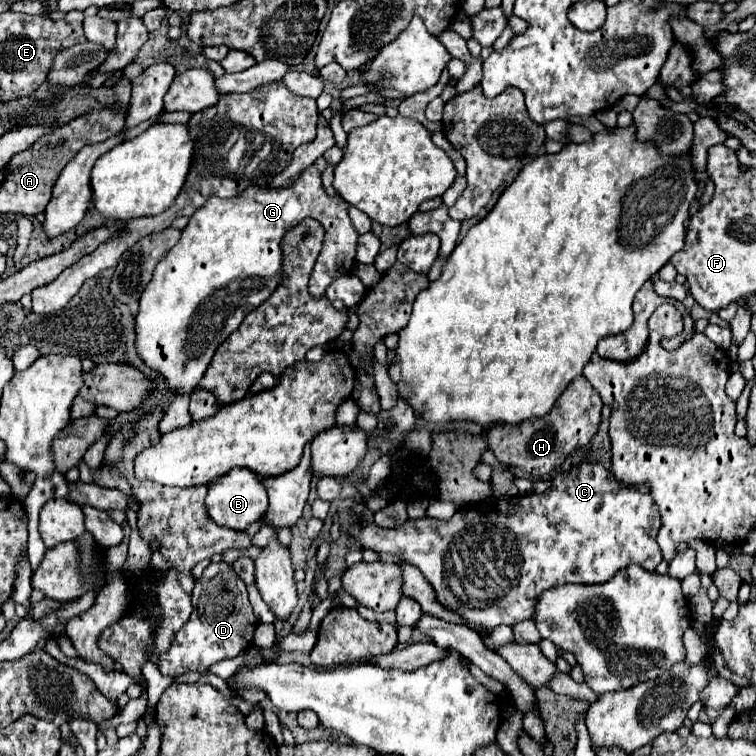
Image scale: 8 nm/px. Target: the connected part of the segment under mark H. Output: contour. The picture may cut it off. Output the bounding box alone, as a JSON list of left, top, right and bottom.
[487,375,601,477]

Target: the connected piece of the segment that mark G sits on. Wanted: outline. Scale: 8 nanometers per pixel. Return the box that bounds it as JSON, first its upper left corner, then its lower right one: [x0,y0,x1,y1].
[137,167,359,395]

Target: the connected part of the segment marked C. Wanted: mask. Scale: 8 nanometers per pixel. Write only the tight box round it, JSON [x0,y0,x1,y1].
[347,463,663,629]

